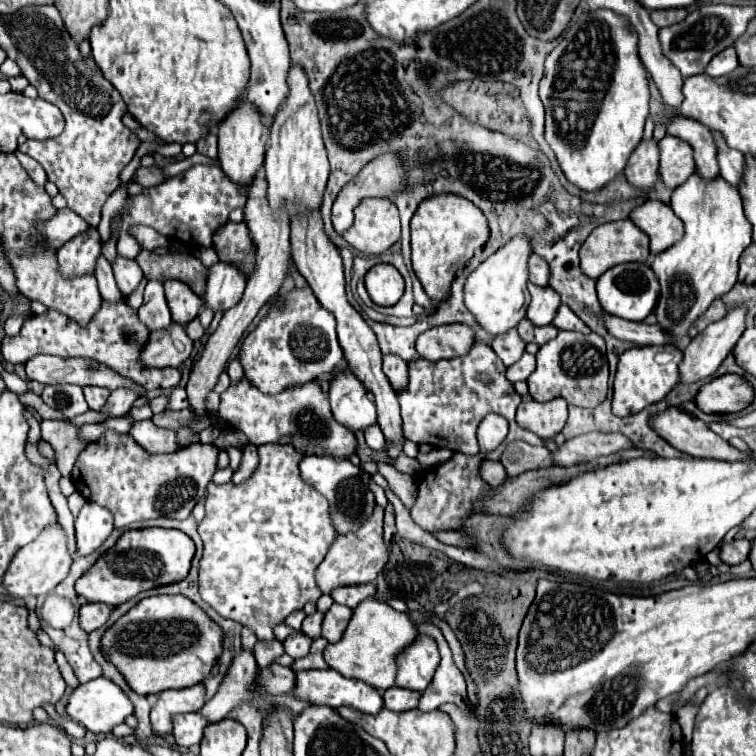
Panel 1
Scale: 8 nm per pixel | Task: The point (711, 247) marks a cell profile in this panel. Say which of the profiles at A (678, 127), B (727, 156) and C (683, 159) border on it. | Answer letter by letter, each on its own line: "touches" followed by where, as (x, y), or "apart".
A: touches (705, 180)
B: touches (729, 184)
C: touches (684, 181)

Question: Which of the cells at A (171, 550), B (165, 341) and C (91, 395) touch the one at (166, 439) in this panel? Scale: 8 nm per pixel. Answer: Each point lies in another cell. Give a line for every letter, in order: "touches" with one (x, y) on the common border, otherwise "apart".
A: apart
B: apart
C: apart

